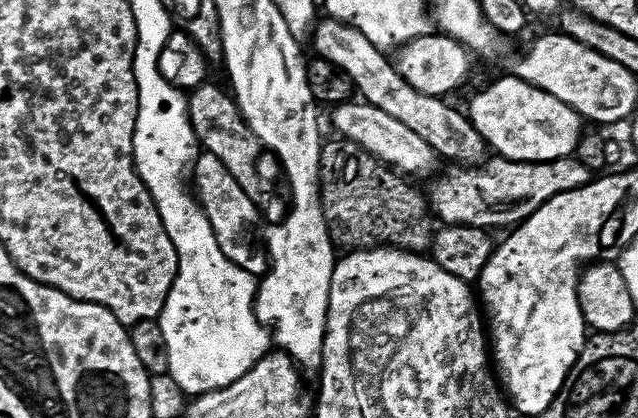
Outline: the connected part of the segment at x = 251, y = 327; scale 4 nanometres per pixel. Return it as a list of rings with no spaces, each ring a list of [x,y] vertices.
[[[155,56],[143,61],[141,68],[137,73],[139,108],[133,164],[142,176],[157,174],[161,185],[161,195],[158,193],[155,198],[157,211],[171,244],[177,249],[177,275],[159,315],[167,344],[167,373],[186,395],[196,396],[239,380],[239,376],[269,353],[271,334],[257,319],[258,279],[223,256],[200,202],[188,189],[181,190],[181,173],[192,167],[199,153],[186,95],[176,92],[172,83],[161,75],[159,59]]]

